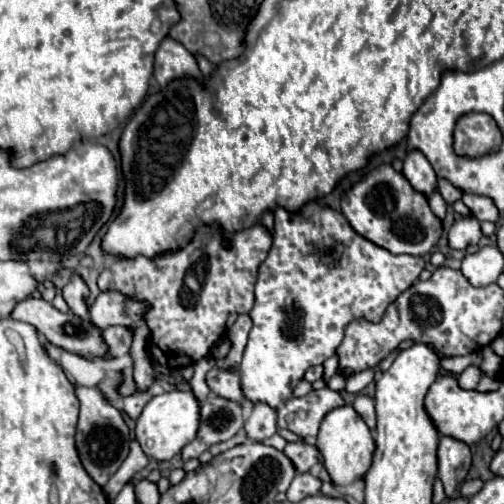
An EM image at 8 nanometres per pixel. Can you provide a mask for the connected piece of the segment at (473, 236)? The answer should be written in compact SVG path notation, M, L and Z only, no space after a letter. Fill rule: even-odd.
M463 217L453 223L449 231L449 247L465 251L469 245L477 245L481 241L481 227L475 217Z

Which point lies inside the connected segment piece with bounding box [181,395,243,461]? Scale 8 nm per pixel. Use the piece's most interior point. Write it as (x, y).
(220, 418)

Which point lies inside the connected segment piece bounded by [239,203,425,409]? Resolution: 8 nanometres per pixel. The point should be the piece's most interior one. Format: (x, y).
(320, 275)

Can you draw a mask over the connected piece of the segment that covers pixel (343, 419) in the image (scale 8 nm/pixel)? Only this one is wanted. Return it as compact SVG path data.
M345 405L341 409L333 409L325 415L319 435L317 435L317 449L321 451L321 461L331 475L331 481L335 485L351 485L353 481L361 479L371 463L373 463L373 453L375 453L375 441L371 437L369 427L363 423L363 419L355 413L353 407Z

